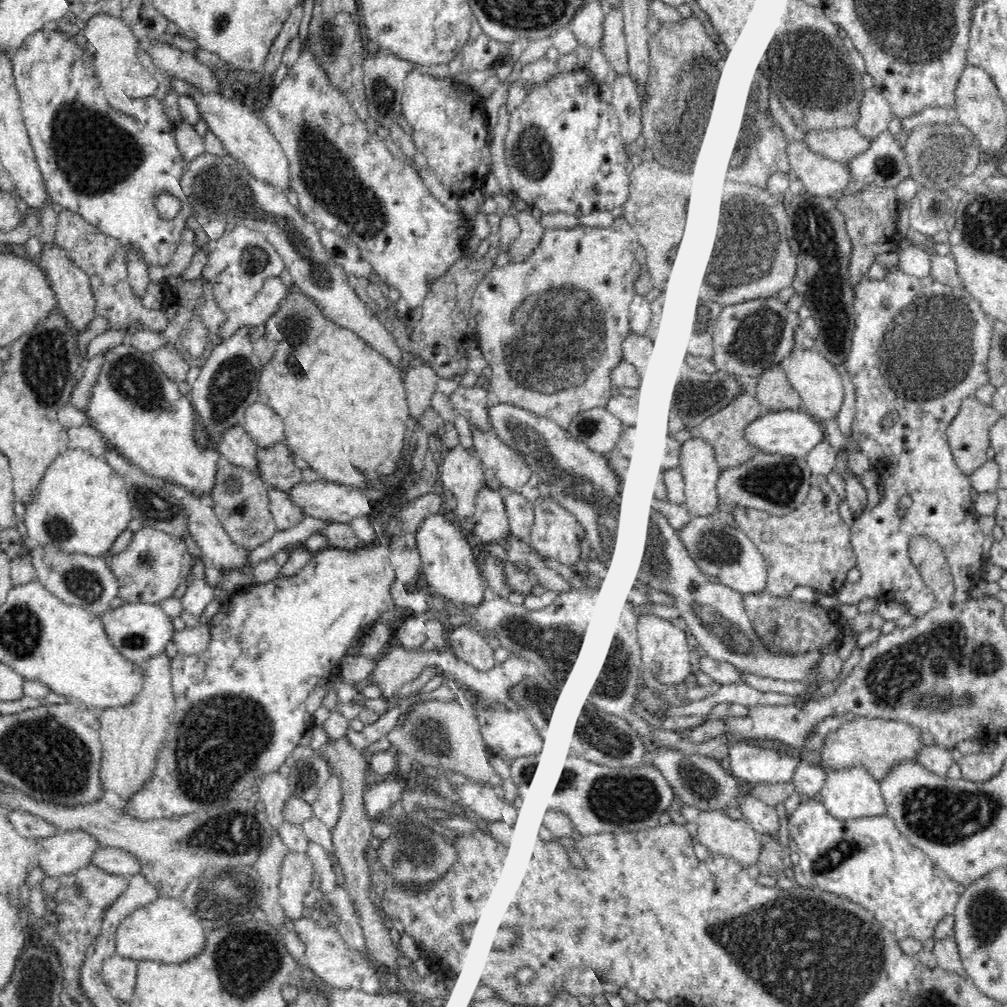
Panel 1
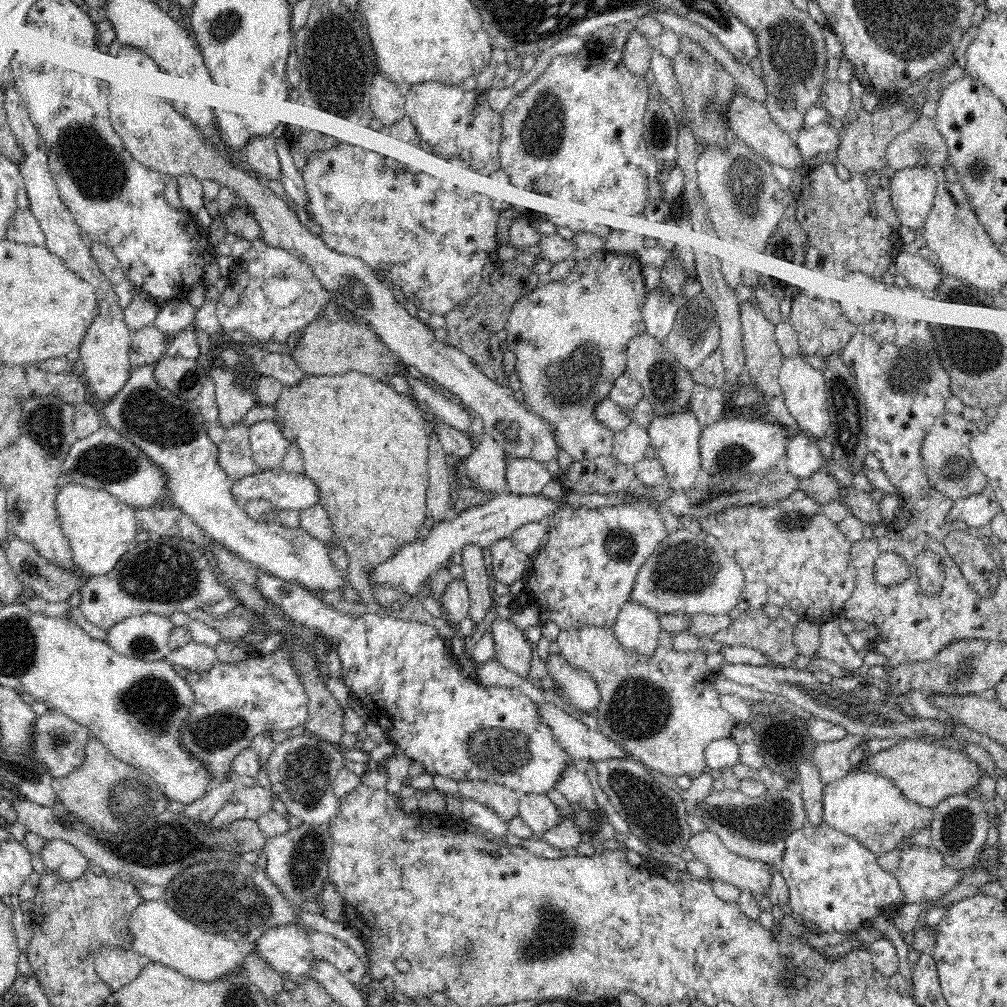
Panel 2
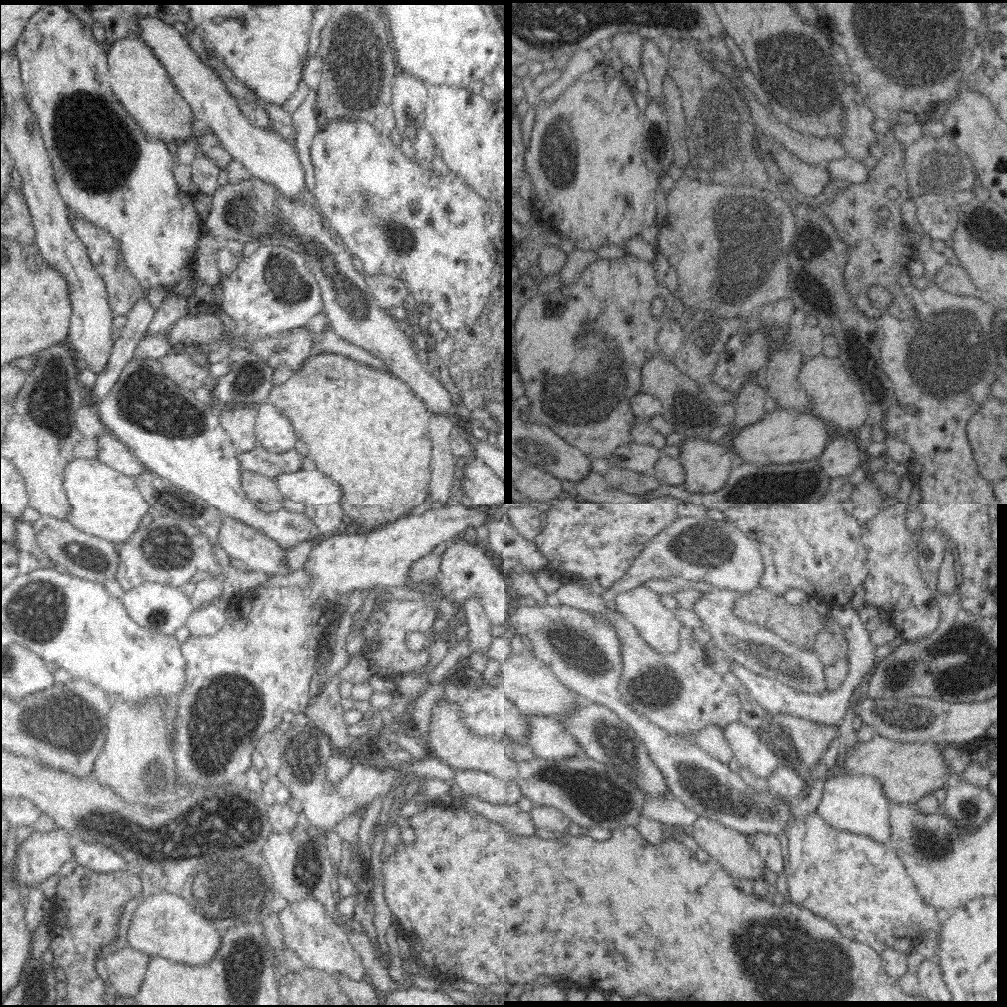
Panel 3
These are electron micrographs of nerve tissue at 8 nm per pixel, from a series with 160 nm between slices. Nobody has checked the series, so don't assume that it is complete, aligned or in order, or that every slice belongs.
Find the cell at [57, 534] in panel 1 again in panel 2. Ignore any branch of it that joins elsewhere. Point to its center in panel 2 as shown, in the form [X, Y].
[103, 531]

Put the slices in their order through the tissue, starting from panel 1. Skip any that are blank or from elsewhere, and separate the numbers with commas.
1, 3, 2

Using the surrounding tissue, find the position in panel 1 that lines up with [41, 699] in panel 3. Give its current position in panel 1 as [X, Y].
[25, 726]

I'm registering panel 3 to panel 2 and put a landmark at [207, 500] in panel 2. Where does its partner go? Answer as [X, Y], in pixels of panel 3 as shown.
[212, 490]

